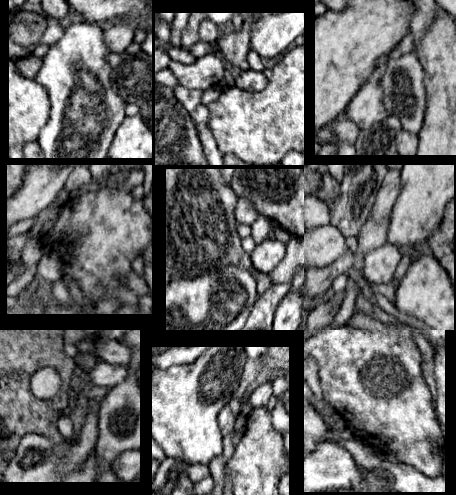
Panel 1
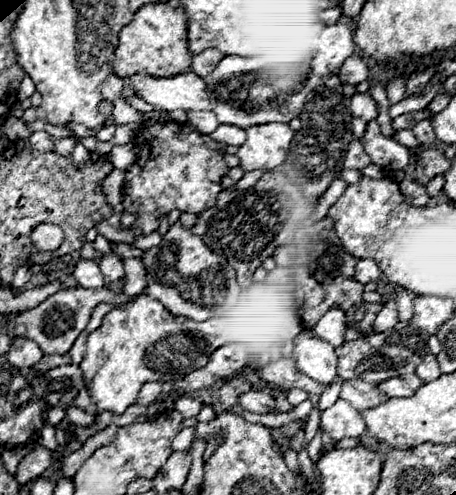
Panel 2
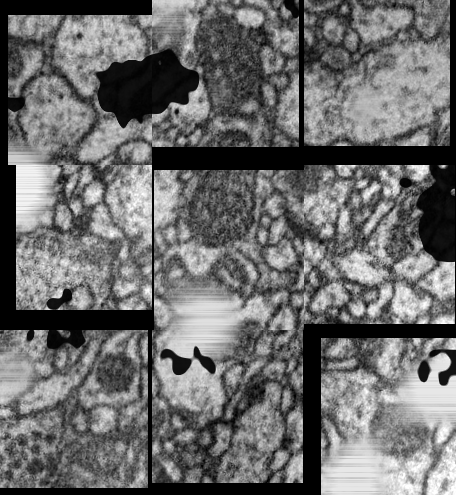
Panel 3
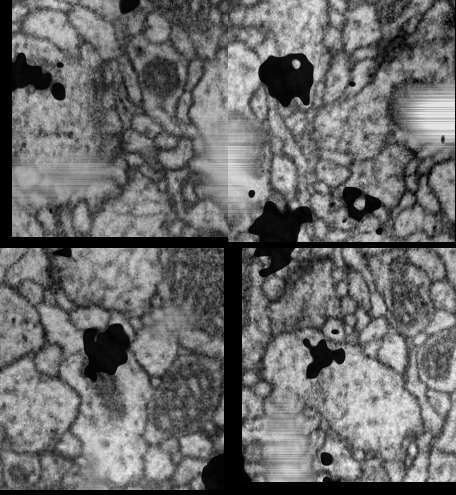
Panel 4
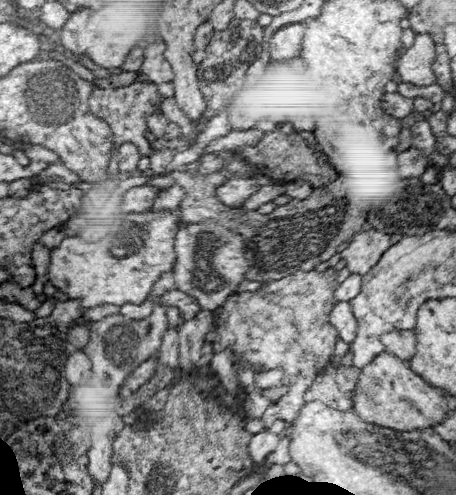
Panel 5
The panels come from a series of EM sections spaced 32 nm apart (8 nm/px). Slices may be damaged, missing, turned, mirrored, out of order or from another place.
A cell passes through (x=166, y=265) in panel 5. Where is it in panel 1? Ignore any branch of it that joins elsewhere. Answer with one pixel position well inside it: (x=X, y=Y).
(x=186, y=399)

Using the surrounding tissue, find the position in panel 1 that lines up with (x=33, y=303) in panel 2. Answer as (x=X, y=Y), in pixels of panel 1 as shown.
(x=94, y=432)

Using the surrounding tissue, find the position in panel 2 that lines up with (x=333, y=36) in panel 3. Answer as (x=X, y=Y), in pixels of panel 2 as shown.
(x=423, y=172)

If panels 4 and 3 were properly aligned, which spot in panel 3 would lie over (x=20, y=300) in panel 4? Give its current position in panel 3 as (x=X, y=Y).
(x=62, y=155)

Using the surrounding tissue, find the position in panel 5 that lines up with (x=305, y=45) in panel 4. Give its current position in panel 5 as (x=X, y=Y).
(x=34, y=211)

